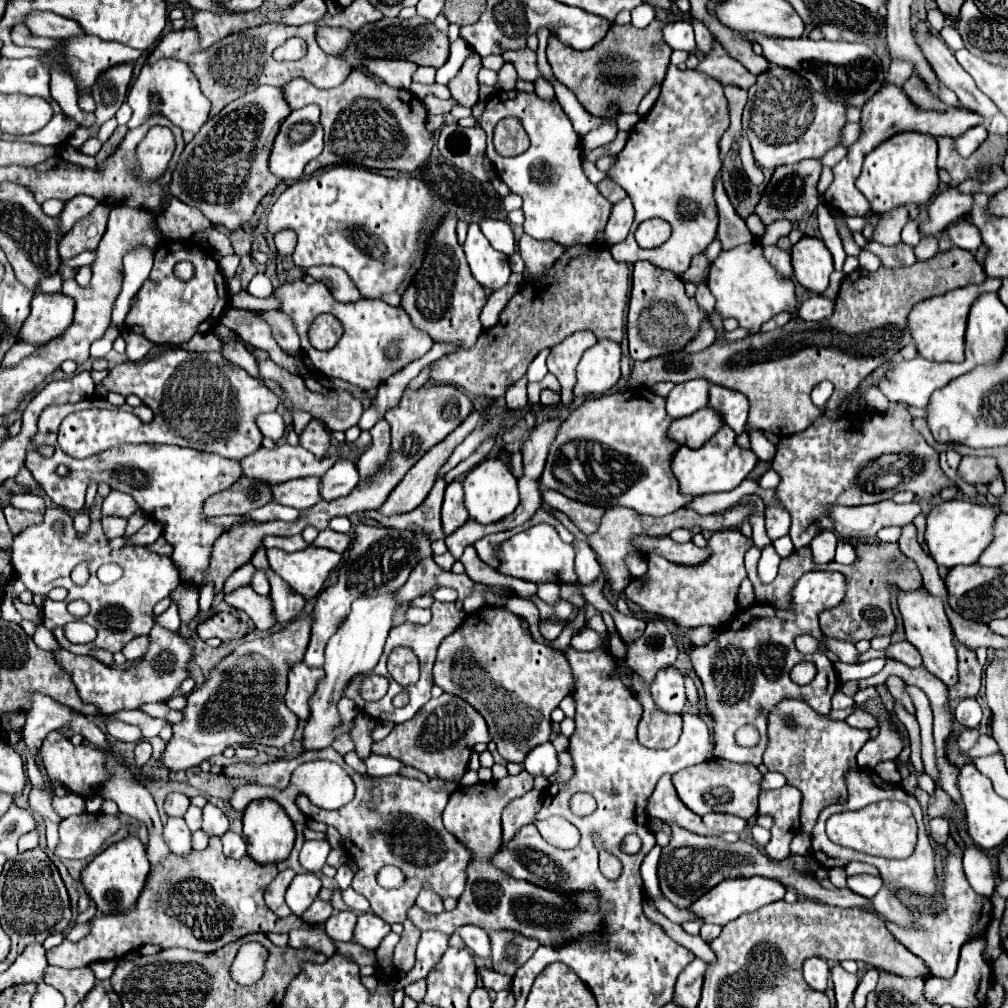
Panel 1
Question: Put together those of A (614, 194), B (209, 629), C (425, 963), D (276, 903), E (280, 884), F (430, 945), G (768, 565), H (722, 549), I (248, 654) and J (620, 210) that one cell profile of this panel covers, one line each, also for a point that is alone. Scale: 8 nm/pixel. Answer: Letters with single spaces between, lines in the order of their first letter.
A
B
C F
D E
G
H
I
J

